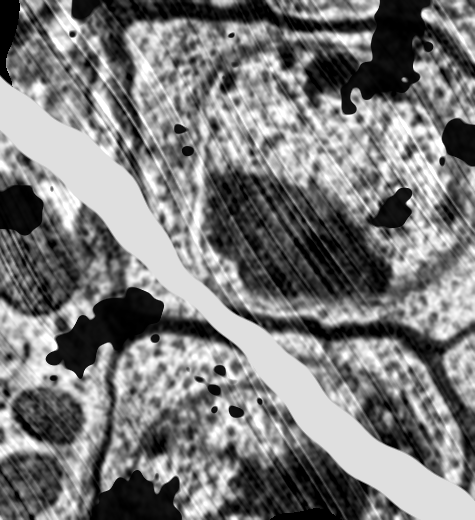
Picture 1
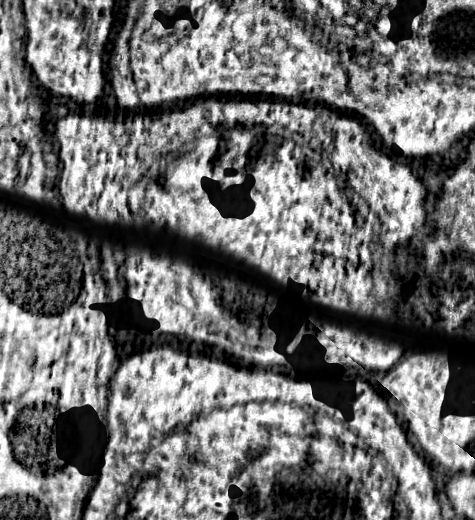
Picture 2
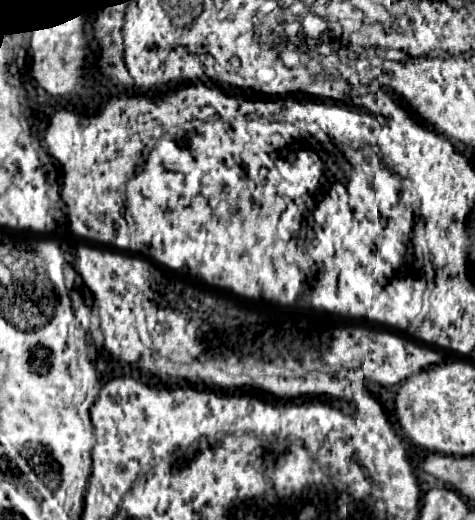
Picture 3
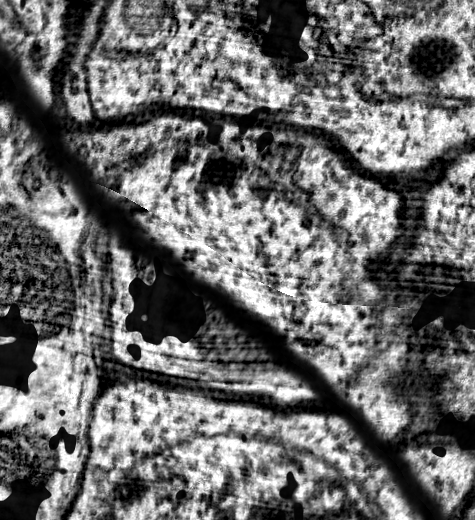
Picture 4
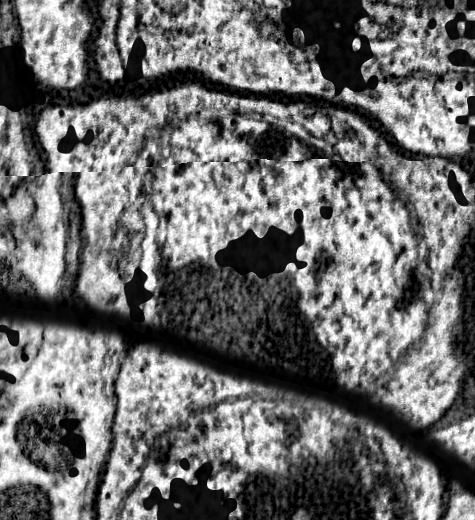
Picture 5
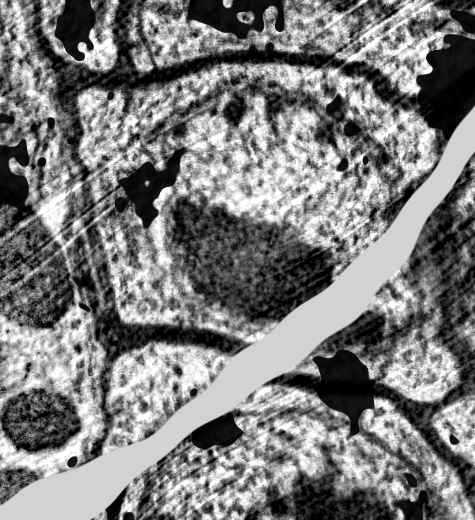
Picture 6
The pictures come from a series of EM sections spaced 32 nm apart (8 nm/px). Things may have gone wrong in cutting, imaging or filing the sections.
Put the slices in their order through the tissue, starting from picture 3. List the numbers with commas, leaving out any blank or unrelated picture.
3, 5, 1, 4, 2, 6

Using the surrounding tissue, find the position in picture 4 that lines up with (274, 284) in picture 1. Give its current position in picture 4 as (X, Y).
(230, 359)

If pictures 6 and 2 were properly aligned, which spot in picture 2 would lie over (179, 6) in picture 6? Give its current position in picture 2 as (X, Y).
(175, 40)

